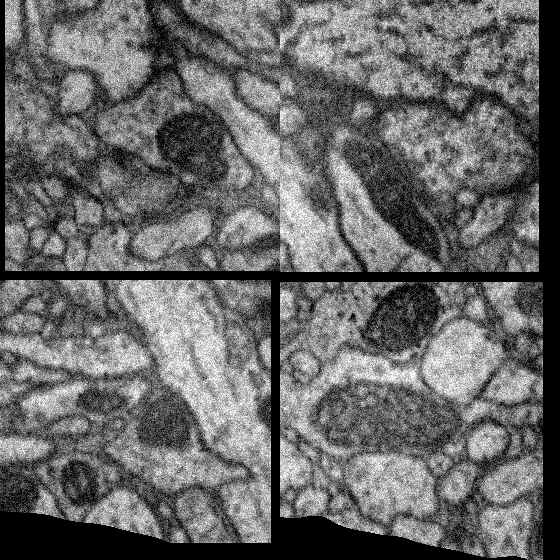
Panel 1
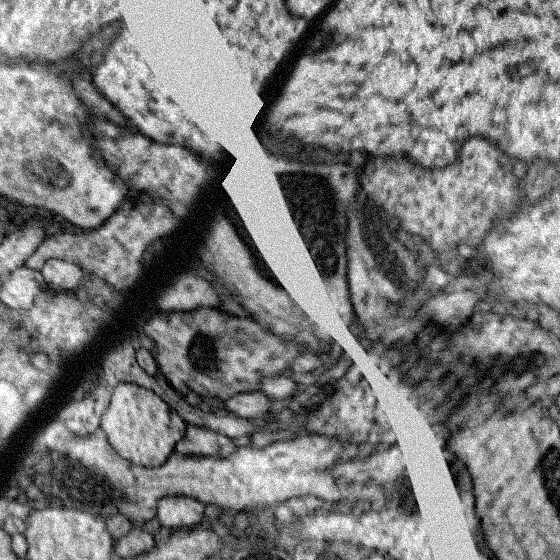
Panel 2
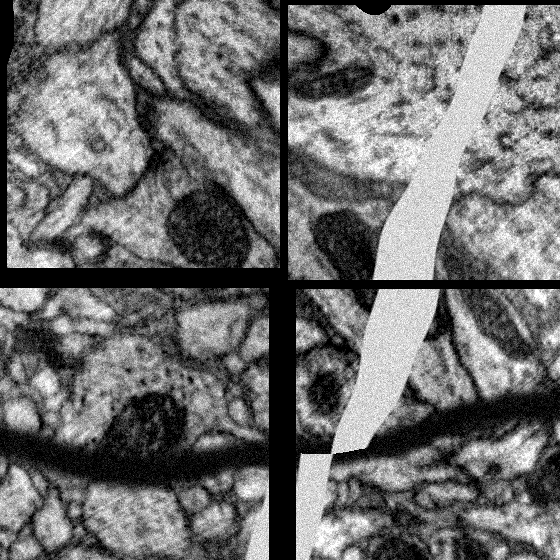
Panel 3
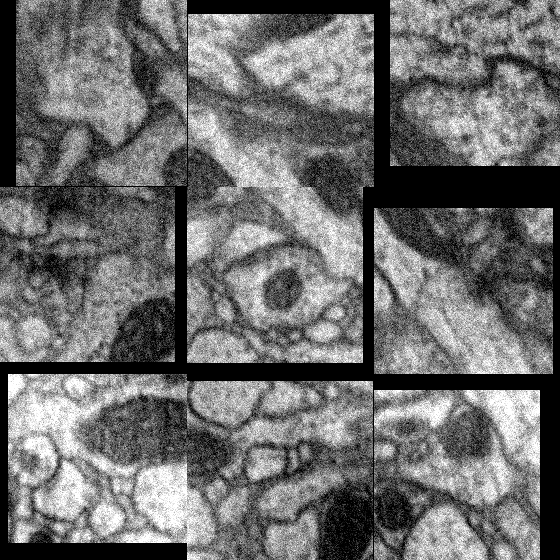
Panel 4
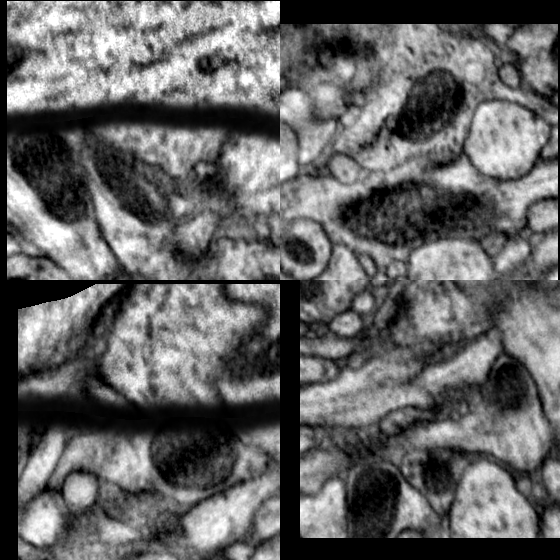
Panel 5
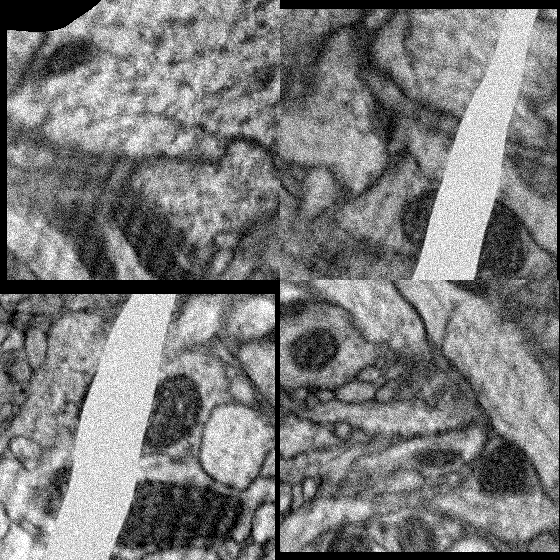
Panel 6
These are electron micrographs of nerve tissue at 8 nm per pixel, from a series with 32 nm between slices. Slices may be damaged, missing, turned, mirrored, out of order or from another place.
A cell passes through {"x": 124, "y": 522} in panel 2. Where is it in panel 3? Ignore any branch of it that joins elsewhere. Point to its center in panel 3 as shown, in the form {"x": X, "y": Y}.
{"x": 197, "y": 498}

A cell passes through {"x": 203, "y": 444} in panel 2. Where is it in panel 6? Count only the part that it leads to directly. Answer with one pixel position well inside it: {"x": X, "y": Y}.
{"x": 295, "y": 437}

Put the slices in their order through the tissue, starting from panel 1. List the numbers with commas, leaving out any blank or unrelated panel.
1, 6, 4, 3, 5, 2

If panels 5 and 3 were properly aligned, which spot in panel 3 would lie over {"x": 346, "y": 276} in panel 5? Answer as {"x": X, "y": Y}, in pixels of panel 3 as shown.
{"x": 17, "y": 494}

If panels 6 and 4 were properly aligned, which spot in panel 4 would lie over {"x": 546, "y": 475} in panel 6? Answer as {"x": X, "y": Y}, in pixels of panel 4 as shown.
{"x": 512, "y": 440}

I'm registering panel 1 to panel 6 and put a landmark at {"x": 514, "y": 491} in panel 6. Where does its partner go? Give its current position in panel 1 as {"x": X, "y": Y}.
{"x": 171, "y": 443}

